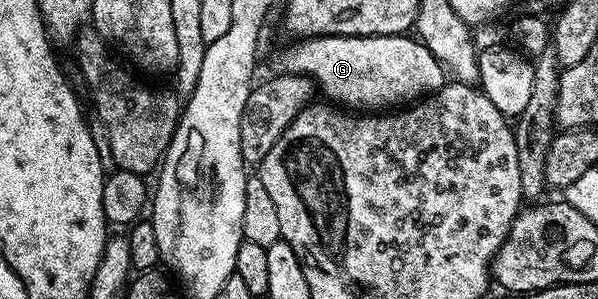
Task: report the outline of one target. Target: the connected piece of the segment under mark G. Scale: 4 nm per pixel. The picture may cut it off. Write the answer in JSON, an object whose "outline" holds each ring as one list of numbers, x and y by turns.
{"outline":[[330,34,324,38,305,38,294,43,279,62,288,74,304,74,316,87,323,90,324,99,350,108,355,112,383,112,388,108,399,108,404,104,414,104,429,94,434,94,445,84,445,67,435,58,433,52,422,42,411,36,390,34,389,36,369,36,368,38,346,38]]}

